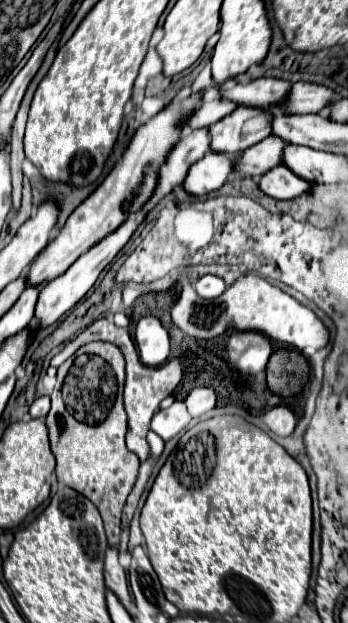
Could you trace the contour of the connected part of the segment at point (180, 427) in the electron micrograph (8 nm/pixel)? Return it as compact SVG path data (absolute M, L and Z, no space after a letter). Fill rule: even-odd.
M174 401L168 409L162 409L152 417L152 431L158 433L164 441L170 441L188 427L190 419L192 417L188 415L184 401Z

